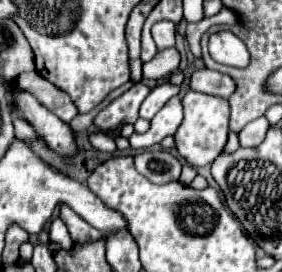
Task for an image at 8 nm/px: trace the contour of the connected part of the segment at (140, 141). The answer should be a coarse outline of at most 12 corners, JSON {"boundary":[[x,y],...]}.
{"boundary":[[169,100],[144,134],[134,132],[131,148],[151,148],[177,132],[181,100]]}

